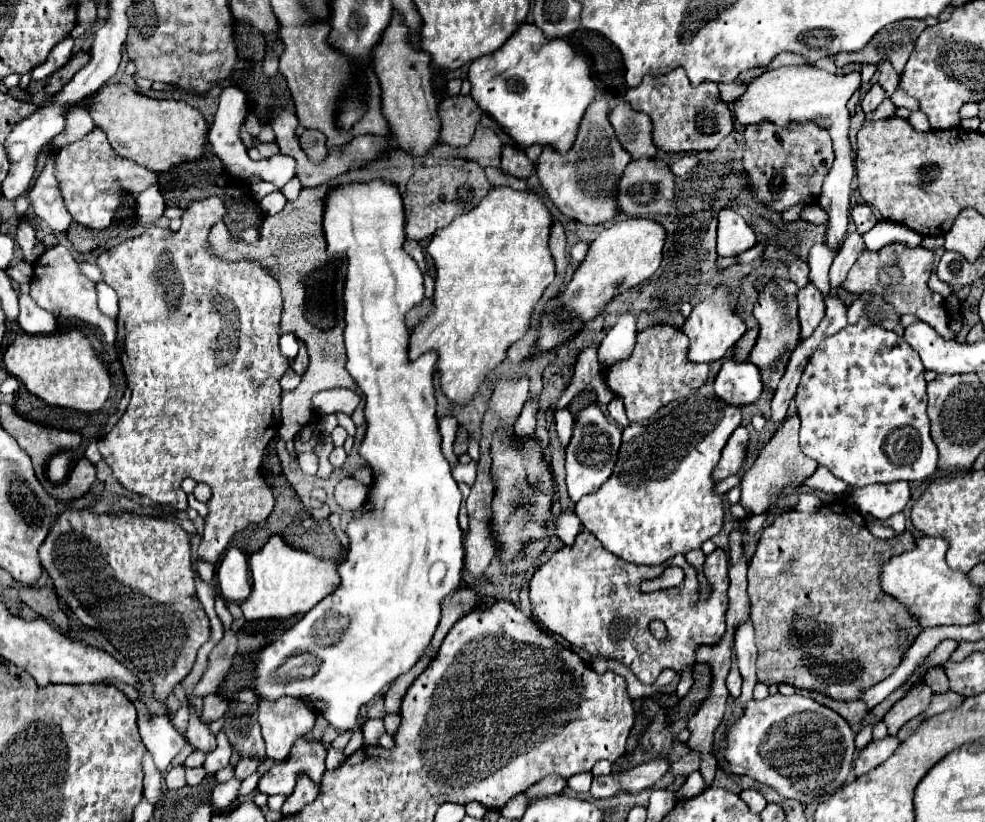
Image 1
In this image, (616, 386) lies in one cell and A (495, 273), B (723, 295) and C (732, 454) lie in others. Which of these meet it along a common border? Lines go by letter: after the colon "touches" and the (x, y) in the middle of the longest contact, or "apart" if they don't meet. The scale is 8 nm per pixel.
A: apart
B: touches (688, 349)
C: apart

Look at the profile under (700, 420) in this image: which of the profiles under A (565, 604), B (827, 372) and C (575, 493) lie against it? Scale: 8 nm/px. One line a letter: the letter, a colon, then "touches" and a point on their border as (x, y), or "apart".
A: touches (623, 558)
B: apart
C: touches (612, 469)

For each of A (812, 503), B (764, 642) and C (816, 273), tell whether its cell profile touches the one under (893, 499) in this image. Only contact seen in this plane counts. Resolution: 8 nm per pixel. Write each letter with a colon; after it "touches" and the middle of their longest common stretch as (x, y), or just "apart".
A: apart
B: touches (855, 506)
C: apart

